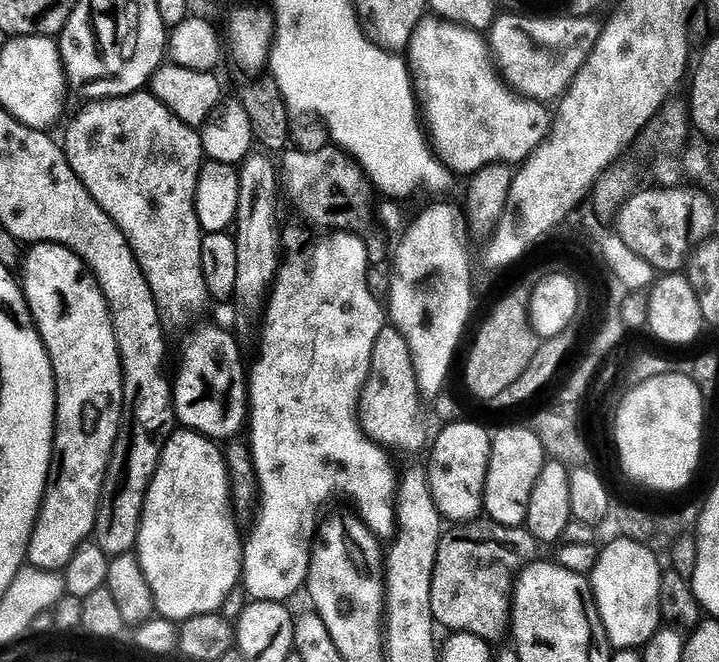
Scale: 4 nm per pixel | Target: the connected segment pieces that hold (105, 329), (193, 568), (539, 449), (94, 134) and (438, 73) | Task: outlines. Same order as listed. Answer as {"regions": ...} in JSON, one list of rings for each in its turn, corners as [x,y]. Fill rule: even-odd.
{"regions":[[[[34,244],[27,252],[22,287],[24,297],[28,299],[28,307],[32,310],[36,329],[40,331],[44,340],[56,375],[56,439],[54,479],[45,495],[40,516],[36,519],[36,528],[28,544],[26,560],[31,567],[42,568],[46,572],[60,572],[68,567],[70,558],[74,558],[74,554],[96,530],[96,519],[105,499],[104,479],[107,476],[109,479],[110,469],[114,464],[114,453],[120,440],[120,426],[126,415],[124,367],[120,361],[120,347],[114,334],[108,299],[83,258],[61,244]]],[[[177,430],[172,433],[170,439],[164,441],[162,458],[158,470],[148,487],[148,497],[144,503],[144,517],[140,523],[140,537],[136,540],[135,555],[140,558],[140,565],[146,574],[146,582],[156,599],[156,611],[161,617],[175,622],[192,622],[198,616],[207,616],[209,613],[219,613],[222,606],[242,580],[244,567],[244,540],[240,536],[240,528],[232,517],[232,480],[228,477],[228,464],[220,453],[221,445],[213,442],[207,436],[191,430]]],[[[528,426],[500,428],[490,440],[492,452],[488,455],[488,477],[484,483],[485,513],[492,515],[491,523],[506,528],[518,528],[528,523],[528,508],[538,478],[544,472],[546,455],[542,442]]],[[[141,90],[129,96],[96,98],[88,103],[92,104],[86,105],[73,118],[72,125],[68,128],[68,133],[65,134],[64,140],[62,139],[62,147],[68,159],[68,164],[74,170],[74,174],[78,174],[82,186],[86,186],[86,190],[90,190],[90,198],[94,198],[94,202],[98,202],[98,206],[102,206],[102,210],[106,210],[106,214],[110,214],[110,218],[114,218],[114,222],[122,230],[122,234],[126,234],[126,238],[138,258],[138,266],[142,266],[142,274],[146,274],[146,282],[156,299],[161,321],[168,326],[171,326],[171,324],[172,326],[182,326],[182,316],[184,318],[189,316],[190,318],[190,314],[192,314],[192,321],[194,322],[194,314],[198,314],[198,310],[207,313],[210,308],[206,278],[202,274],[202,242],[206,234],[200,228],[198,214],[196,213],[198,178],[200,177],[201,168],[206,163],[201,133],[197,129],[191,128],[186,122],[178,119],[170,109],[162,106],[162,102],[158,102],[158,98],[148,90]]],[[[425,18],[418,26],[418,30],[414,30],[414,34],[410,38],[406,49],[406,63],[408,71],[412,74],[412,86],[418,101],[418,111],[422,117],[423,127],[426,129],[426,135],[430,141],[430,147],[438,157],[441,164],[445,168],[456,172],[468,172],[467,174],[475,174],[481,172],[486,166],[491,164],[506,164],[509,166],[519,165],[527,160],[538,145],[543,143],[545,137],[549,134],[550,129],[550,112],[548,116],[548,108],[543,103],[525,99],[524,96],[517,94],[505,81],[505,77],[498,71],[497,65],[494,63],[493,53],[490,51],[489,41],[485,39],[481,33],[464,28],[460,24],[451,24],[449,20],[439,18]]]]}

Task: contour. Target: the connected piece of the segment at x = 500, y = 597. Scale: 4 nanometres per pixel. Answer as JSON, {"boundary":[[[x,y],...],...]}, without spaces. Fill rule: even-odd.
{"boundary":[[[445,535],[438,546],[435,562],[435,581],[431,584],[431,604],[435,623],[448,628],[450,632],[474,634],[489,644],[495,644],[509,633],[511,627],[512,597],[514,594],[514,576],[511,570],[517,570],[523,563],[523,557],[494,540],[476,542],[468,538],[456,538]]]}

